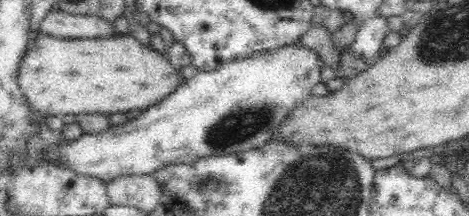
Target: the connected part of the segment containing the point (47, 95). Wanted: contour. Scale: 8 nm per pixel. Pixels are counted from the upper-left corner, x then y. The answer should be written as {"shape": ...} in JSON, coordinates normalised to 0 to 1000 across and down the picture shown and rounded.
{"shape":[[[83,153],[70,199],[62,204],[47,264],[38,329],[36,380],[51,435],[64,505],[85,532],[134,537],[188,523],[269,523],[275,509],[299,505],[343,472],[360,444],[384,389],[392,384],[384,319],[375,319],[354,250],[345,255],[309,213],[290,176],[271,157],[249,157],[243,171],[126,176],[107,157]]]}

